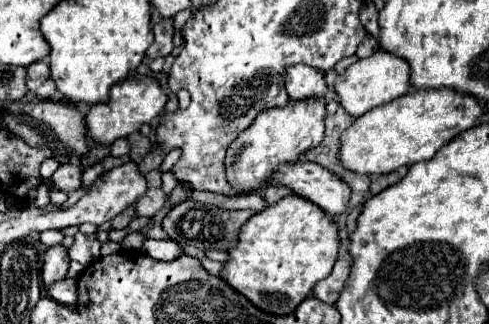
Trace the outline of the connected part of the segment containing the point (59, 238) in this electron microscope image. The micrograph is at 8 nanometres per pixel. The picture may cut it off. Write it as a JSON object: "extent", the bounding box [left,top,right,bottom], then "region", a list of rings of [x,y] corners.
{"extent":[41,231,65,247],"region":[[[43,231],[41,233],[41,243],[47,245],[47,247],[63,245],[63,239],[65,239],[65,235],[61,231]]]}

